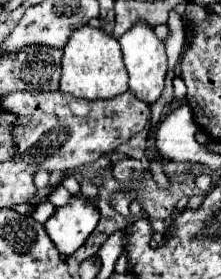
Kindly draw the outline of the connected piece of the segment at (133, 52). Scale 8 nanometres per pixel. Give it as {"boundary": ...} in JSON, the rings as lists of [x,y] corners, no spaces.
{"boundary":[[[138,21],[132,29],[128,29],[118,39],[118,43],[122,47],[122,57],[124,57],[126,71],[130,75],[130,91],[140,101],[146,101],[148,105],[154,103],[160,97],[162,89],[164,89],[164,79],[166,79],[166,69],[168,69],[164,41],[154,35],[154,27],[152,25],[148,25],[146,21]]]}

